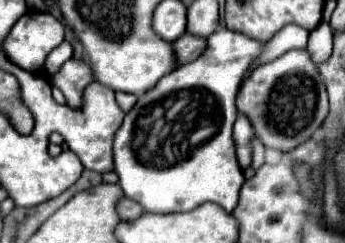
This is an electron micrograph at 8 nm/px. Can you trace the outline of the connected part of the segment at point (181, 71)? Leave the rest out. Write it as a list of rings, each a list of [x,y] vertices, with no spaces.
[[[227,28],[217,30],[207,38],[207,46],[197,60],[169,72],[151,90],[137,98],[137,104],[125,114],[113,140],[115,172],[127,198],[139,202],[145,212],[157,214],[189,212],[203,202],[215,202],[225,212],[231,212],[237,206],[239,188],[245,178],[235,158],[235,142],[231,138],[233,122],[237,118],[235,98],[247,66],[261,50],[261,42],[249,40]]]

